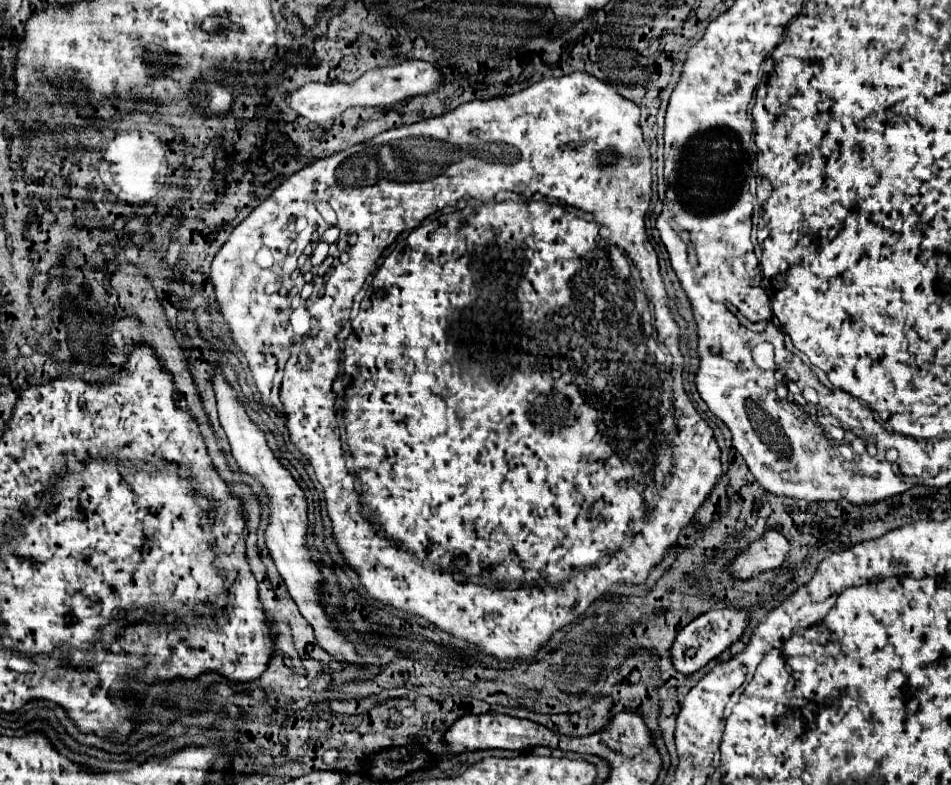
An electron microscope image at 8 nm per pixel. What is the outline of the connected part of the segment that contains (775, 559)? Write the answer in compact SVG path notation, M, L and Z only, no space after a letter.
M766 531L762 539L752 543L746 551L742 551L730 567L730 575L740 579L748 579L754 573L776 569L788 557L790 545L784 535L778 531Z

